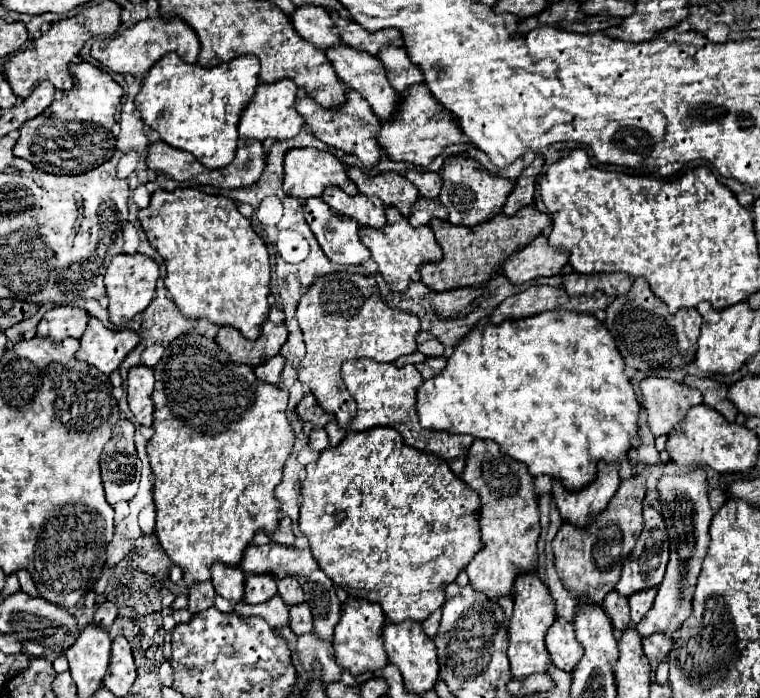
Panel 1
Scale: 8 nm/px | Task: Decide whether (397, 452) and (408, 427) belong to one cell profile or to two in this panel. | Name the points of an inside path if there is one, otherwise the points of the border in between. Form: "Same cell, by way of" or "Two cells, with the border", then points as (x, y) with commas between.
Two cells, with the border (364, 431), (373, 429), (373, 427), (396, 429), (402, 435), (404, 444), (439, 457)

